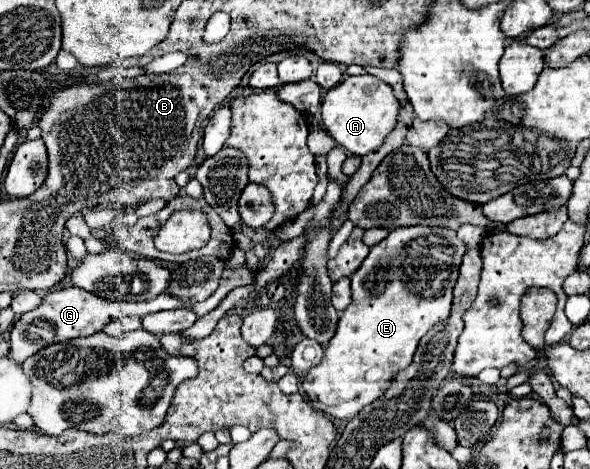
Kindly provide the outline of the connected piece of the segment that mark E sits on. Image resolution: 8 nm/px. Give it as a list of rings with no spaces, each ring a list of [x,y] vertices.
[[[406,226],[392,230],[382,242],[370,248],[364,264],[352,274],[352,302],[342,312],[334,338],[324,350],[324,358],[314,366],[304,382],[302,390],[306,392],[312,406],[330,414],[332,418],[350,420],[364,406],[380,398],[388,388],[394,376],[408,368],[420,338],[442,320],[448,320],[452,306],[452,288],[458,278],[458,266],[466,252],[466,244],[456,238],[456,232],[450,228],[432,228],[432,226]]]

